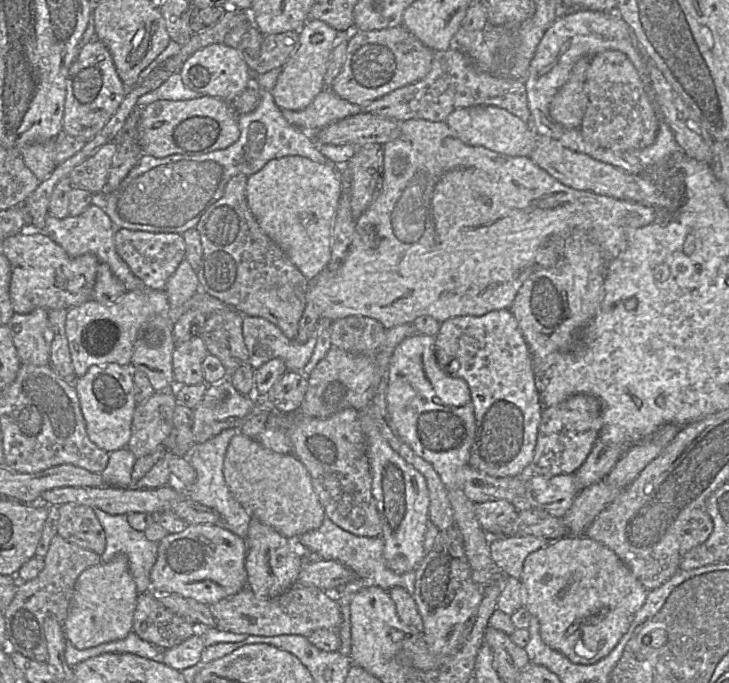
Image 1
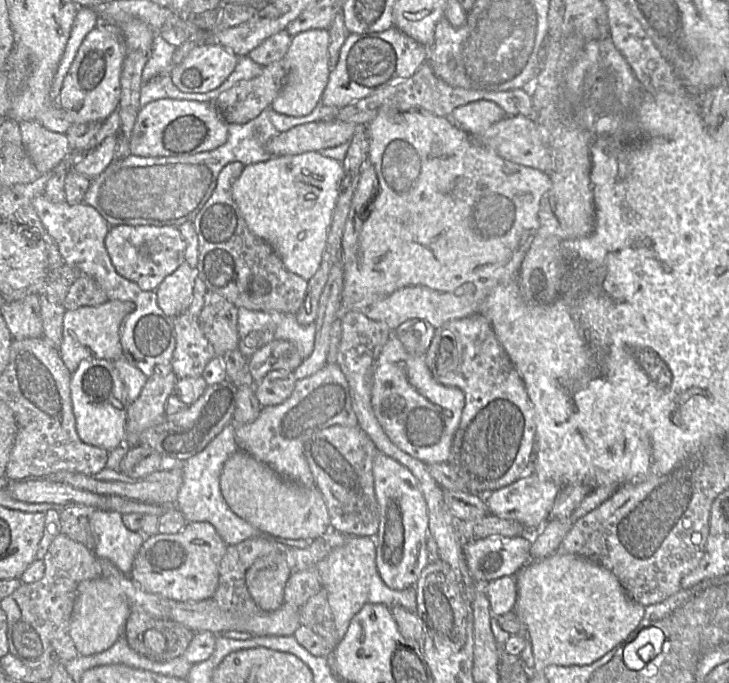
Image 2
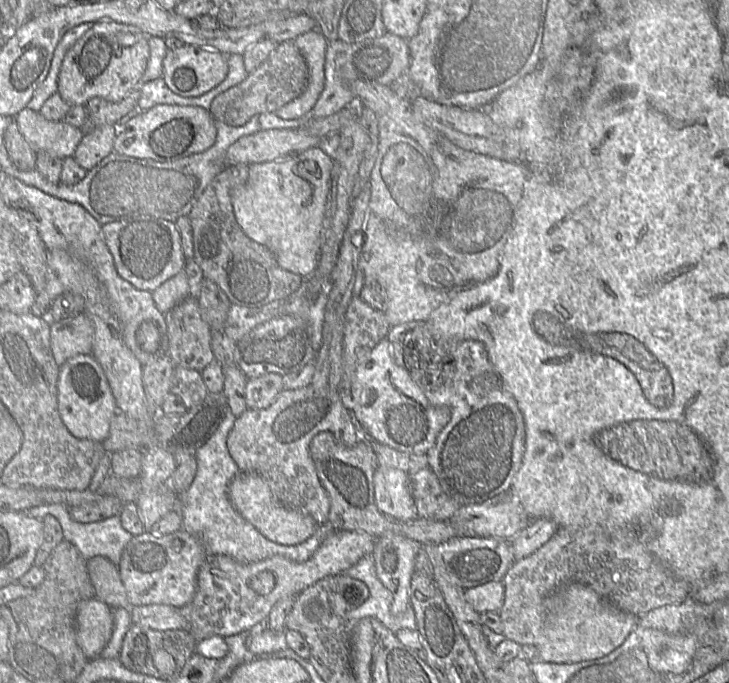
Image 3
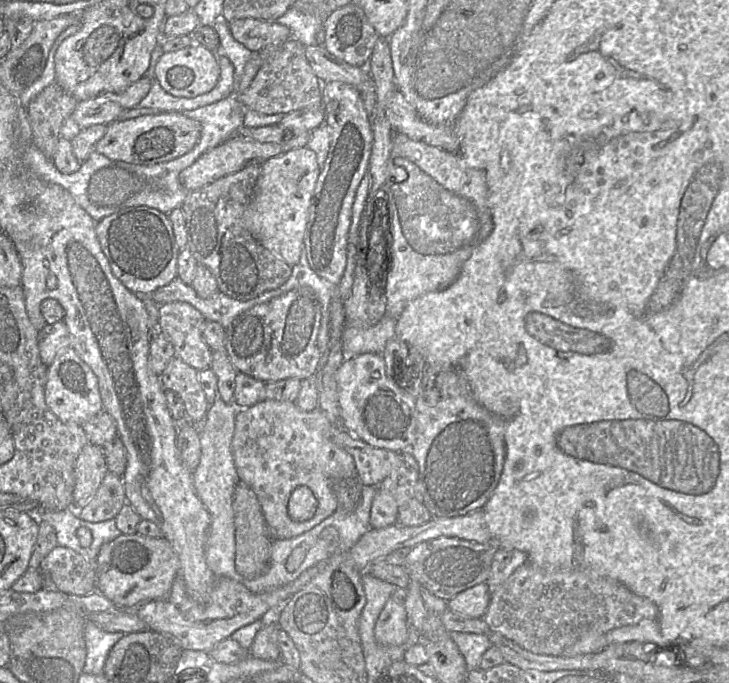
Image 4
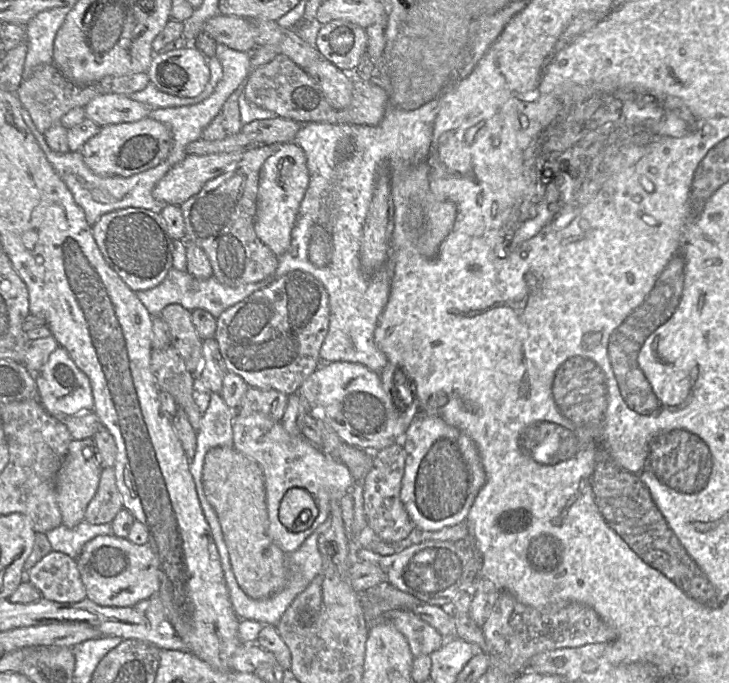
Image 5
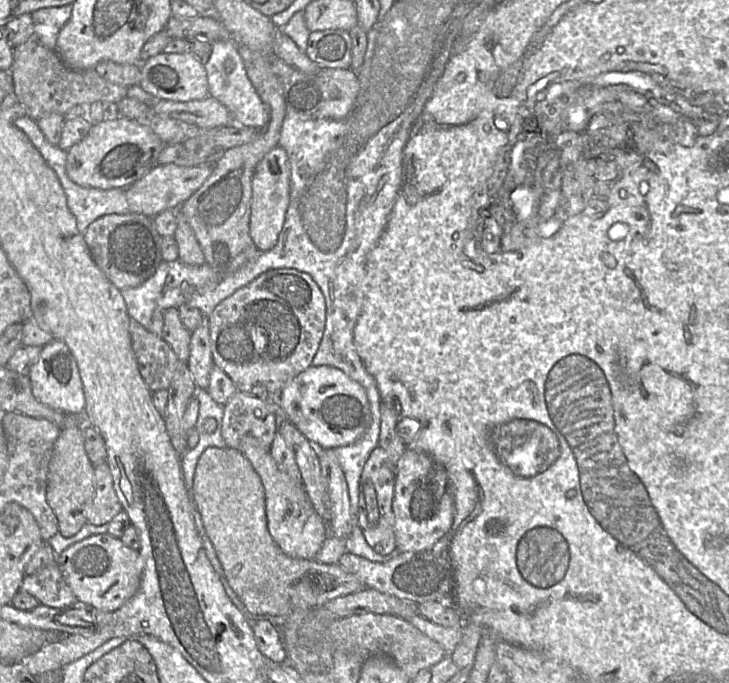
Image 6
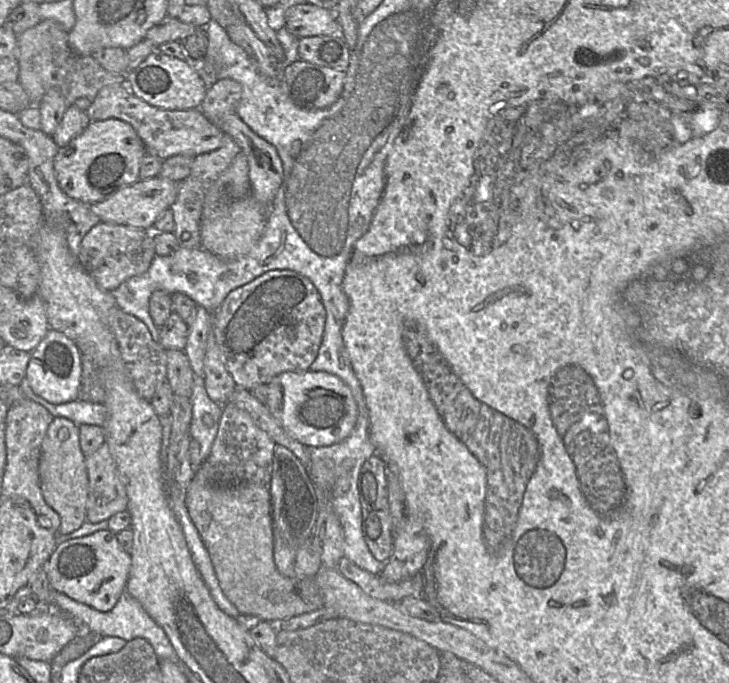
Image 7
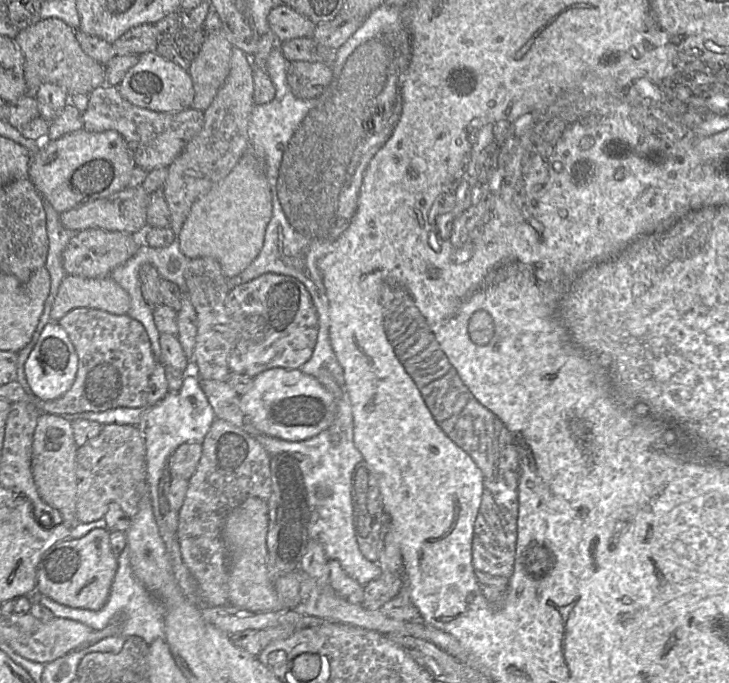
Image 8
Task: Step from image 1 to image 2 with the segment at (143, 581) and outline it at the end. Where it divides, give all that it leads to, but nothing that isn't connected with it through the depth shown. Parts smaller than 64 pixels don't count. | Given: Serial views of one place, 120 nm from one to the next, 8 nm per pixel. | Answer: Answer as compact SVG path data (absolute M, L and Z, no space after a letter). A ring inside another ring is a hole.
M97 509L91 519L91 529L96 538L93 553L98 558L112 561L126 576L129 576L137 553L146 537L142 532L133 532L123 524L123 514Z

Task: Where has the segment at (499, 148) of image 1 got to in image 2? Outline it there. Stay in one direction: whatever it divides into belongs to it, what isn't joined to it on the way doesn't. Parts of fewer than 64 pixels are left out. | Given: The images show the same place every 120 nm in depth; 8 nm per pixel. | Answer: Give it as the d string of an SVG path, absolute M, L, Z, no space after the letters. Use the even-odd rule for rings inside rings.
M476 101L456 108L448 118L469 135L478 136L506 116L497 104Z

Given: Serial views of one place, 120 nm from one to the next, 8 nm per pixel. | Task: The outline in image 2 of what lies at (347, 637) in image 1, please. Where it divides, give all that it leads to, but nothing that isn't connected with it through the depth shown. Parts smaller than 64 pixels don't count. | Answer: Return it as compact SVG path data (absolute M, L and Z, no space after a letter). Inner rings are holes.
M347 536L343 545L334 548L316 566L327 593L339 642L347 634L353 617L365 604L383 604L389 608L400 605L417 613L416 584L400 591L387 587L377 570L376 547L375 538Z

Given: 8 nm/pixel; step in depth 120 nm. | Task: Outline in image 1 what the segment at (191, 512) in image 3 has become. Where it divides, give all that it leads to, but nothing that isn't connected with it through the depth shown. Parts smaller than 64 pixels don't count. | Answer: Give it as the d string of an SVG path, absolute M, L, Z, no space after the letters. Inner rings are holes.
M225 429L218 435L202 444L194 445L186 458L195 469L197 478L193 485L183 489L186 499L204 505L215 511L220 517L220 525L235 535L246 538L251 521L251 516L235 500L230 492L223 475L223 466L226 450L230 440L237 434L238 429Z

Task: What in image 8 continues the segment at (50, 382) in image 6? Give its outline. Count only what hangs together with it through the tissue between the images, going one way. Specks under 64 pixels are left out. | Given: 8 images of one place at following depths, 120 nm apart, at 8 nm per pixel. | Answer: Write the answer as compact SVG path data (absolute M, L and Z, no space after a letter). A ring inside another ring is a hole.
M58 322L47 323L30 352L24 366L26 381L32 394L43 401L55 400L72 386L78 367L78 357L65 330Z

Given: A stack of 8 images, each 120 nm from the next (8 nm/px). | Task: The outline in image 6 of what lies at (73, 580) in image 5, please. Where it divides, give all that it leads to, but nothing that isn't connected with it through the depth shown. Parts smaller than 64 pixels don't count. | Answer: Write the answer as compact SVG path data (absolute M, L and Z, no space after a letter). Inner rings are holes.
M56 562L33 575L25 575L20 589L52 608L65 608L78 601Z

